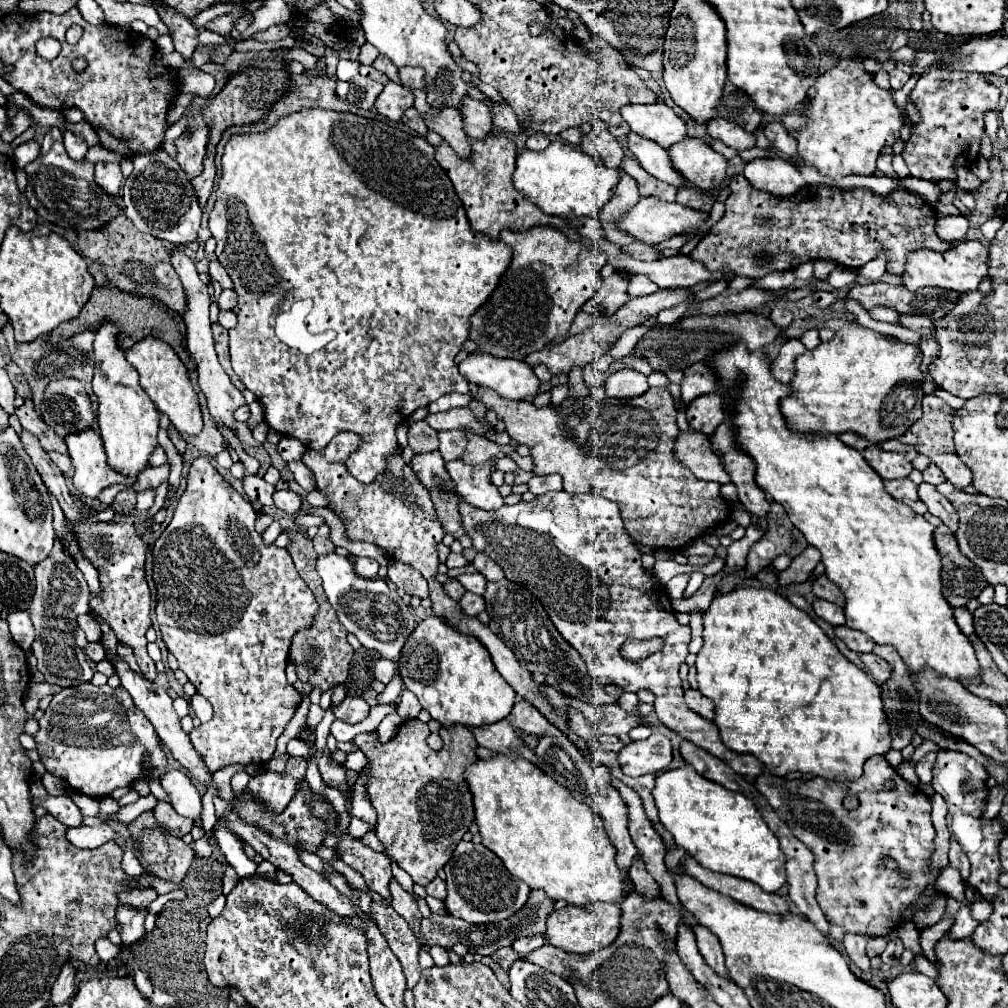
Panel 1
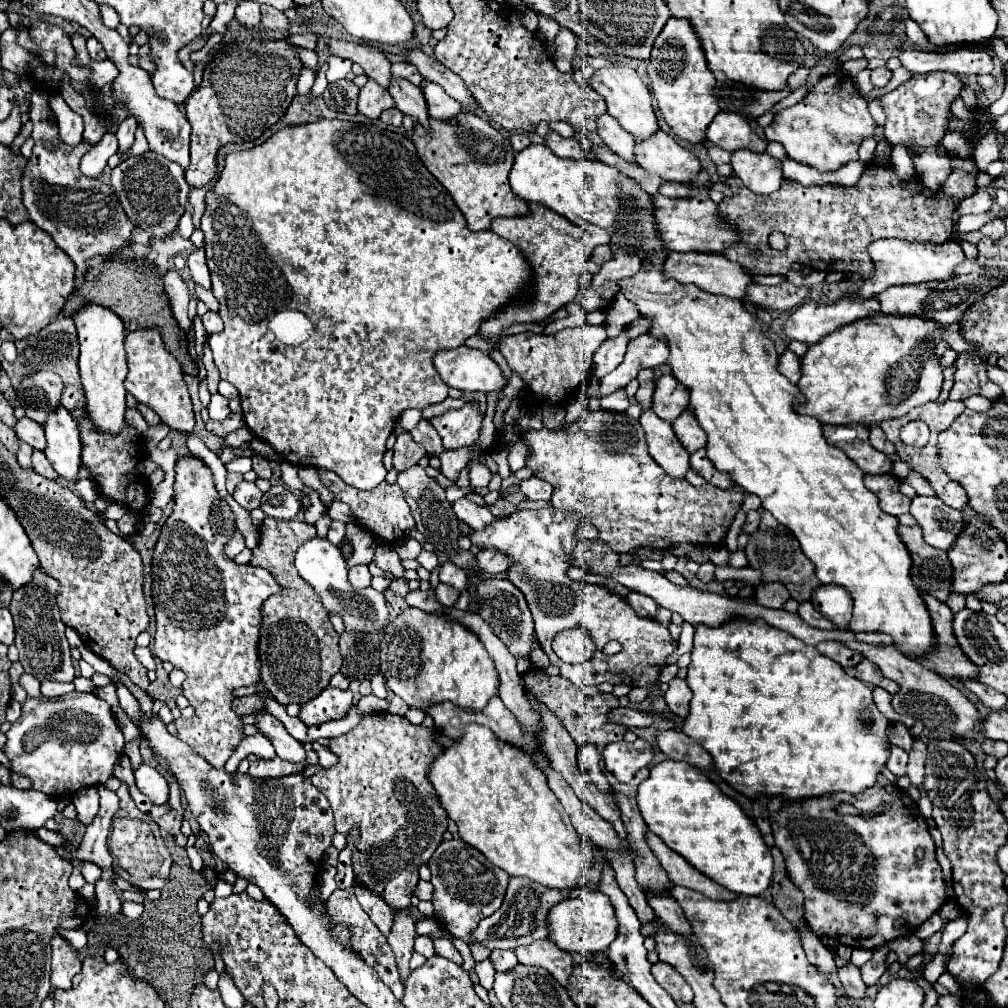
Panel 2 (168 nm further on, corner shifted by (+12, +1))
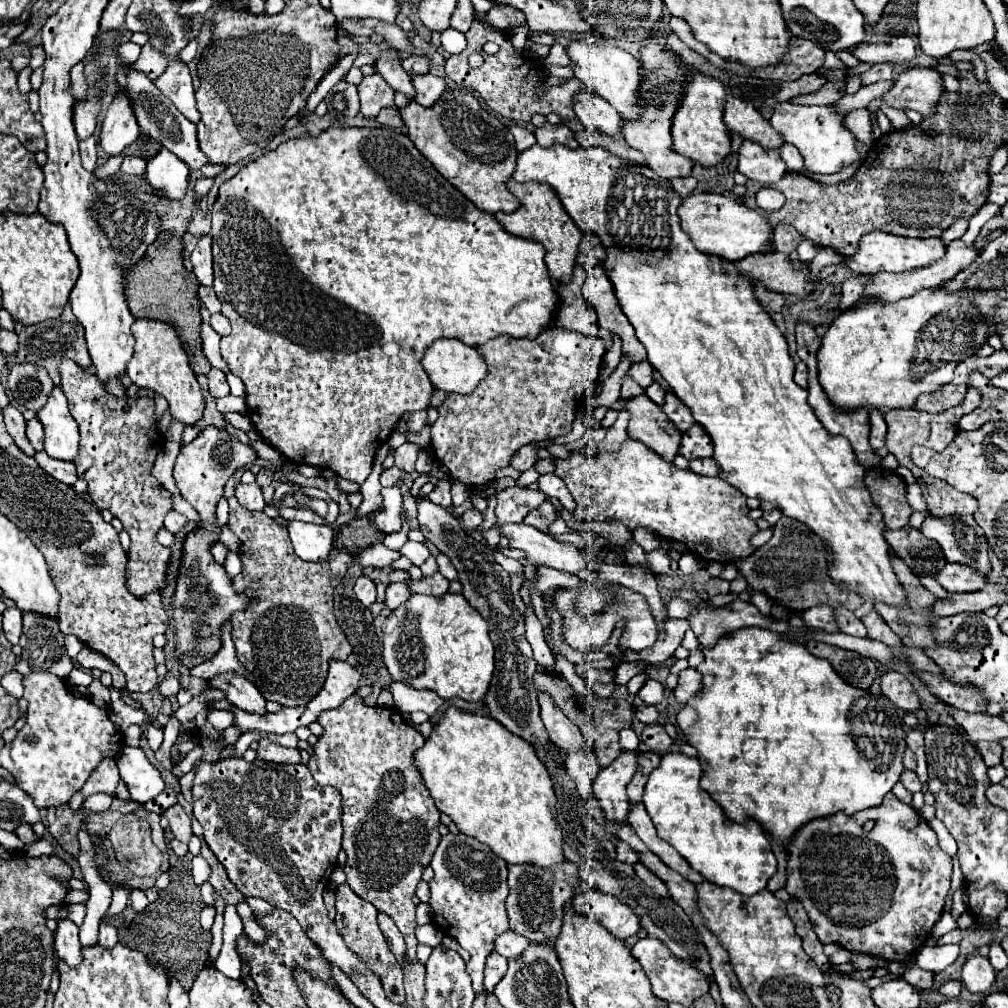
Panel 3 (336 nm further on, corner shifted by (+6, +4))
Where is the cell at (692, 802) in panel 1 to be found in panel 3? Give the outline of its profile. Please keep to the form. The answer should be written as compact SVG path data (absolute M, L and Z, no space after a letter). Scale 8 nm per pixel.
M668 752L644 786L644 806L658 830L658 836L672 844L678 854L708 882L752 896L766 888L778 862L760 824L754 820L732 822L722 806L700 788L702 764L682 752Z

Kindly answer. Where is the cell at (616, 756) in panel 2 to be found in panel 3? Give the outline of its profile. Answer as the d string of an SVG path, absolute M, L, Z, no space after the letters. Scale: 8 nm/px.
M622 750L620 756L608 766L602 768L594 780L592 796L600 800L600 808L610 824L624 822L628 816L628 796L626 784L638 772L640 750Z

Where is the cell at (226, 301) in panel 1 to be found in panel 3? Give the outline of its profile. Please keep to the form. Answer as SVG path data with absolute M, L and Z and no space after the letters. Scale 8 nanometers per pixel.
M202 320L202 330L200 330L200 338L202 338L202 350L204 350L204 356L208 358L208 362L216 368L220 368L222 372L228 372L228 366L224 364L222 356L220 356L220 348L218 348L218 342L220 342L220 336L215 330L212 330L212 326Z

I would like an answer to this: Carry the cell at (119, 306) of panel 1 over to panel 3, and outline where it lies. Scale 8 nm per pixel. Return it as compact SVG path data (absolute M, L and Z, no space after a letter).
M160 234L154 244L148 246L146 256L134 264L126 272L126 302L130 312L136 318L154 318L154 320L164 320L172 322L180 342L184 344L182 348L190 356L190 366L196 374L208 374L210 372L210 362L202 354L202 340L200 340L200 302L198 302L198 280L192 272L188 272L182 264L182 240L172 234Z

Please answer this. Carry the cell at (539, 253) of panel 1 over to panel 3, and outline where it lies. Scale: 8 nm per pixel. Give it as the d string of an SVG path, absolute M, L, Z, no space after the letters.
M510 180L508 188L522 202L522 206L512 214L496 212L496 220L512 236L520 236L520 238L526 238L526 240L532 240L532 242L540 242L546 250L544 260L546 260L550 276L556 282L568 284L572 280L572 272L574 272L574 266L576 266L576 258L580 254L580 244L584 240L584 232L570 220L568 212L564 210L556 192L550 186L536 184L536 182L520 184L516 180Z

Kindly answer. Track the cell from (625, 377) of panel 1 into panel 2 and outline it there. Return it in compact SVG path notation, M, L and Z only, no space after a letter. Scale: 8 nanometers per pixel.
M618 389L616 393L600 399L600 409L610 411L610 413L624 413L628 409L628 405L630 405L630 401L624 395L624 389Z

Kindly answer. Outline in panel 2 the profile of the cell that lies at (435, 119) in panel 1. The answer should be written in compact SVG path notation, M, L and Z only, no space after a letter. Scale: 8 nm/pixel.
M392 77L390 85L388 85L388 93L392 95L392 99L396 103L396 109L400 109L404 115L414 117L422 127L428 127L430 115L428 115L424 95L422 95L420 87L408 83L406 79Z

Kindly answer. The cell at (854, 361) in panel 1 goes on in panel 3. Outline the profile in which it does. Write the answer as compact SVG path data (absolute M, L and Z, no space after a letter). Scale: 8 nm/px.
M922 290L898 302L862 302L850 308L850 312L836 316L834 324L830 324L822 336L822 344L816 352L818 380L828 400L840 410L914 408L918 396L934 394L952 380L956 364L970 358L980 344L986 342L986 334L986 318L978 314L978 310L972 306L972 300L954 294Z

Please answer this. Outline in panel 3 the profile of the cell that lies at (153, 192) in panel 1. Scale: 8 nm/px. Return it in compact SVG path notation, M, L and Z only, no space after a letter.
M162 148L162 152L154 156L154 160L148 160L146 172L144 176L140 176L140 180L146 184L156 200L162 200L156 192L164 192L166 200L174 202L186 196L188 174L188 166L178 156Z

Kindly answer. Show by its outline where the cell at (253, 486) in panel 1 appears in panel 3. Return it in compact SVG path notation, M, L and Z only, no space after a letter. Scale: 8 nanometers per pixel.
M252 482L252 484L238 484L234 496L248 510L262 510L266 506L266 502L262 498L262 490L260 490L260 486L256 482Z

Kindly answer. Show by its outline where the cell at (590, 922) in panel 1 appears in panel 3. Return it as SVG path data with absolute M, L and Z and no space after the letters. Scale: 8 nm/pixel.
M598 890L580 892L572 898L570 906L576 914L598 920L618 940L626 940L640 930L638 916L630 910L630 906L610 894Z

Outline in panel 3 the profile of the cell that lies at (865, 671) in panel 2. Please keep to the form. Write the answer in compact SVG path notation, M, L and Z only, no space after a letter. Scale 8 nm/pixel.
M882 672L882 680L880 680L880 688L882 694L886 698L892 700L892 704L896 704L898 708L906 710L906 712L914 712L920 708L920 698L916 696L910 680L906 676L902 676L900 672Z

